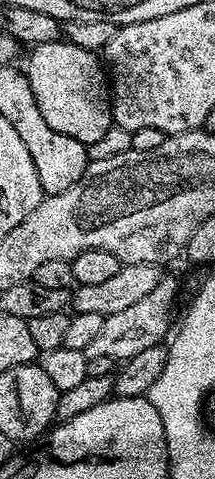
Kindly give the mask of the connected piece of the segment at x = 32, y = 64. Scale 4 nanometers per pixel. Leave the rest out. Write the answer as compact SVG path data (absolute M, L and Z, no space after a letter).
M66 39L42 43L29 53L32 54L28 57L26 72L38 111L42 111L42 119L46 119L58 135L78 139L78 143L89 147L101 144L106 131L110 131L114 123L110 81L101 58L82 47L71 45Z

